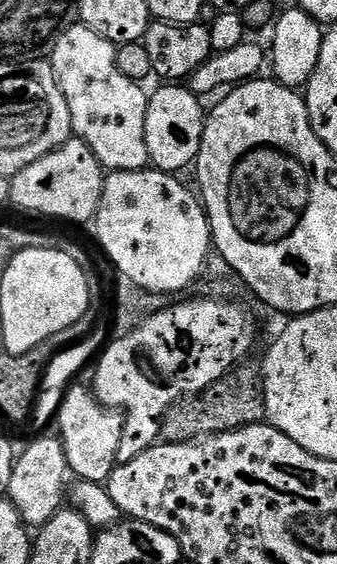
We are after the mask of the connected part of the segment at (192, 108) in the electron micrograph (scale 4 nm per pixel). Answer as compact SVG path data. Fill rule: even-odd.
M163 85L156 95L152 94L148 98L145 113L145 145L148 160L158 170L179 173L182 167L190 168L198 159L205 122L205 107L203 111L199 103L202 103L200 96L183 85Z

